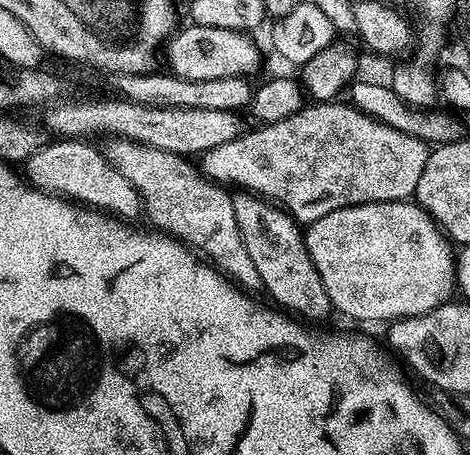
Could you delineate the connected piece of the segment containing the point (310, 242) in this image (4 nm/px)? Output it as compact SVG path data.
M415 200L383 201L382 203L368 203L366 205L351 205L338 211L330 211L330 215L322 215L322 219L311 222L303 230L306 251L318 275L322 279L322 287L326 287L326 295L330 295L330 303L337 314L345 313L352 321L384 321L391 323L401 321L404 317L417 317L434 311L439 305L445 304L448 297L454 293L454 249L449 240L441 233L431 216L417 205Z

